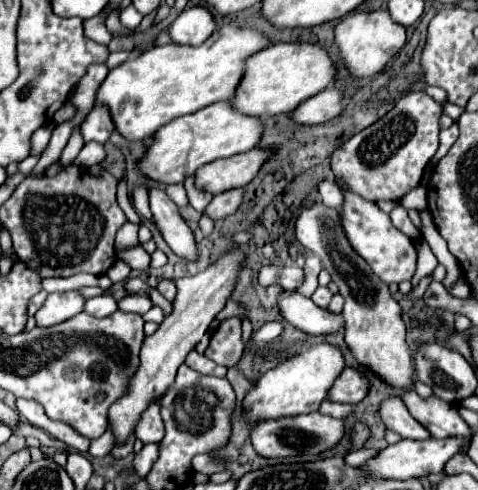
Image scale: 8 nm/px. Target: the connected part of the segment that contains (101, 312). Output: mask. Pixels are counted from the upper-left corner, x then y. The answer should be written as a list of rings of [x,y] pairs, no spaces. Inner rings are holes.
[[[103,293],[99,297],[91,297],[85,303],[85,313],[93,315],[93,317],[109,317],[115,311],[117,311],[117,301],[109,293]]]

